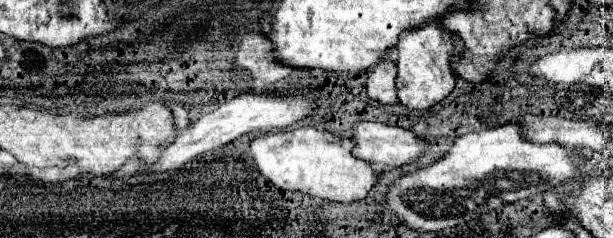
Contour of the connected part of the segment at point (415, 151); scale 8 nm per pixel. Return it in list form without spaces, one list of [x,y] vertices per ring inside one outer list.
[[[367,121],[355,123],[351,139],[357,141],[353,155],[387,167],[403,167],[407,163],[415,163],[429,147],[423,139],[407,129]]]

